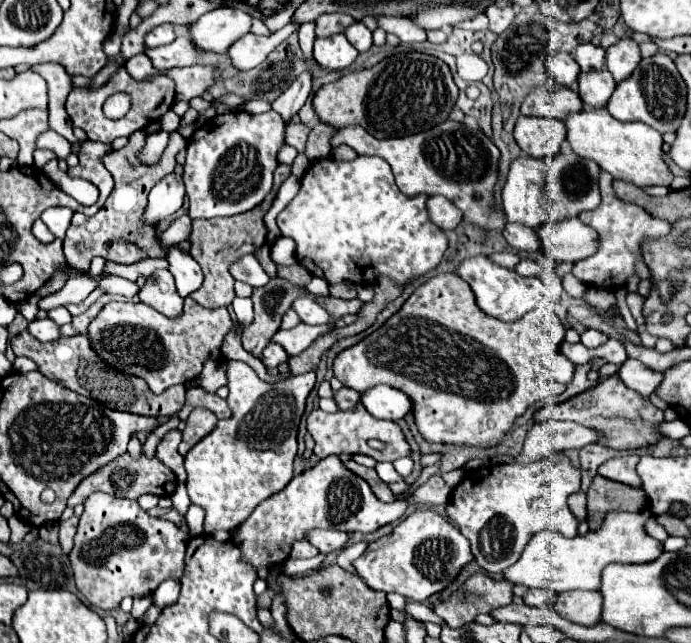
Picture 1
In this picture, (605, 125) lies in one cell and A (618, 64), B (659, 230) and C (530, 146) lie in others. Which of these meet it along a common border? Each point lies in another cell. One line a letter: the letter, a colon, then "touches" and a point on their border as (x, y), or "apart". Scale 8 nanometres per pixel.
A: apart
B: touches (608, 172)
C: touches (566, 131)

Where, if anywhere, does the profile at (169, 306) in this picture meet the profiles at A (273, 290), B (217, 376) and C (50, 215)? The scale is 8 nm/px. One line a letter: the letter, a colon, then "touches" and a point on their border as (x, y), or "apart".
A: apart
B: apart
C: apart

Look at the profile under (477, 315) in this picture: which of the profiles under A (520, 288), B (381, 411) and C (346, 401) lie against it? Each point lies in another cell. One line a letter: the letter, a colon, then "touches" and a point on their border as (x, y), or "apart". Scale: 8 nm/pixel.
A: touches (480, 307)
B: touches (394, 388)
C: touches (353, 389)

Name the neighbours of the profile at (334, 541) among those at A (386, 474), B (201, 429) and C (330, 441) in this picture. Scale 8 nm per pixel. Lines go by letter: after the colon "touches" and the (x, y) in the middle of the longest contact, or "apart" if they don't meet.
A: apart
B: apart
C: apart

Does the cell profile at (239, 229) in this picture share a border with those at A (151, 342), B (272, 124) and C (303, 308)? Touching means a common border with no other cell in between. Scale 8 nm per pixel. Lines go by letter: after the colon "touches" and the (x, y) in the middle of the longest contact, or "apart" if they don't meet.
A: touches (205, 306)
B: touches (245, 210)
C: apart

